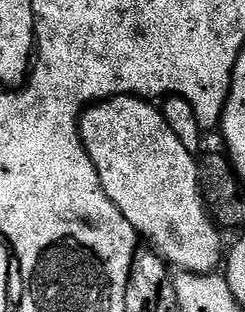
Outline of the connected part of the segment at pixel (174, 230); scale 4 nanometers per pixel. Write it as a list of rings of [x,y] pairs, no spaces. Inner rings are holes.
[[[116,95],[113,99],[103,99],[101,103],[91,104],[84,108],[84,113],[80,116],[80,140],[90,157],[90,161],[94,161],[94,169],[98,169],[98,177],[102,181],[102,189],[106,193],[106,197],[110,197],[110,201],[114,201],[114,205],[122,213],[122,217],[126,217],[126,221],[130,221],[130,225],[136,231],[137,236],[143,242],[145,239],[148,242],[145,244],[161,258],[167,260],[173,268],[181,267],[184,271],[193,271],[193,276],[196,277],[207,275],[215,272],[222,263],[222,247],[220,251],[219,235],[221,232],[218,230],[217,224],[212,222],[212,216],[209,215],[208,208],[204,205],[204,194],[200,192],[198,159],[193,152],[186,149],[186,145],[182,145],[182,141],[178,141],[174,129],[170,129],[170,125],[166,125],[163,110],[156,108],[155,111],[152,107],[155,106],[151,102],[137,99],[135,95]]]

